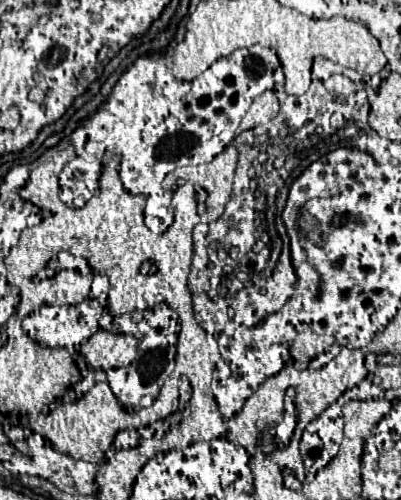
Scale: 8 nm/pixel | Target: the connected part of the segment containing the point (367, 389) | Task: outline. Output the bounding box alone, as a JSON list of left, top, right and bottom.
[351,356,385,400]

